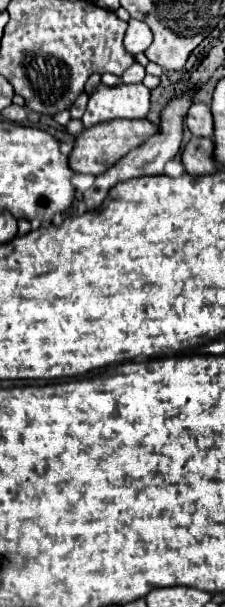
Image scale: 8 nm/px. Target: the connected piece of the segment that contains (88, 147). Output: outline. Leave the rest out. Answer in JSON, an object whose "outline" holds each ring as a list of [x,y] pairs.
{"outline":[[[114,119],[106,121],[100,125],[94,125],[92,129],[86,129],[82,135],[78,135],[74,149],[70,153],[70,167],[76,173],[90,173],[90,175],[100,175],[112,167],[112,163],[120,161],[130,149],[140,147],[148,137],[154,137],[158,133],[158,125],[150,123],[148,119]]]}

